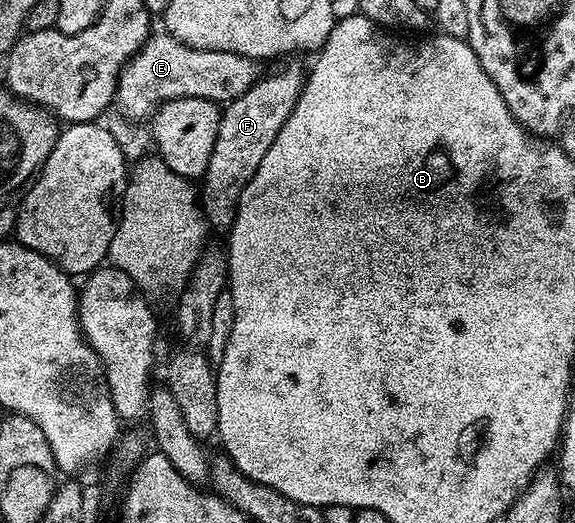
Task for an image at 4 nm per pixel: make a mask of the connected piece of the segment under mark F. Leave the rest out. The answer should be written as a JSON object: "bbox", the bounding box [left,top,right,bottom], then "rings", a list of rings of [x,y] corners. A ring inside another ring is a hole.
{"bbox":[199,66,306,232],"rings":[[[285,66],[274,74],[268,74],[258,78],[255,85],[243,92],[243,96],[221,110],[219,136],[215,136],[215,148],[211,148],[207,172],[199,182],[199,205],[205,211],[205,221],[212,229],[214,226],[221,232],[233,227],[237,201],[243,188],[247,188],[251,176],[255,176],[263,156],[267,156],[267,148],[275,144],[279,128],[287,124],[287,116],[291,116],[301,95],[301,87],[305,85],[306,75],[303,70],[301,74],[297,66]]]}

